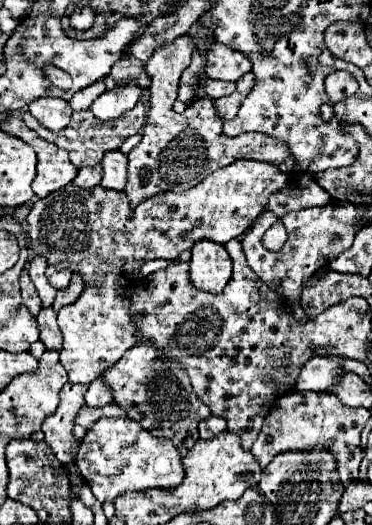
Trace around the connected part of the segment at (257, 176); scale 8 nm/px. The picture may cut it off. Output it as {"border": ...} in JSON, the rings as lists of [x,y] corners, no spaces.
{"border":[[[235,161],[229,167],[217,169],[185,193],[159,193],[135,209],[129,207],[125,191],[109,191],[99,185],[89,191],[65,185],[65,189],[39,199],[27,217],[33,251],[57,269],[81,273],[85,281],[85,289],[75,305],[59,311],[59,329],[63,333],[61,365],[67,369],[69,381],[91,383],[119,361],[127,349],[137,345],[137,327],[129,313],[129,297],[140,283],[132,273],[136,273],[133,271],[143,261],[175,259],[201,239],[225,245],[257,219],[269,195],[283,189],[287,179],[275,165]]]}

